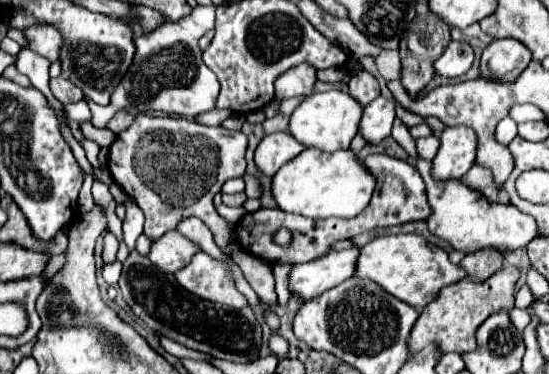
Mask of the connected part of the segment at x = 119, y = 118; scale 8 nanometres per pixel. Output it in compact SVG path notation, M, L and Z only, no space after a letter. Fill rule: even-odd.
M118 110L118 112L110 118L110 122L106 124L106 128L112 130L114 134L118 134L118 132L122 132L126 126L130 126L132 120L134 120L134 114L130 114L130 112L126 112L126 110Z

